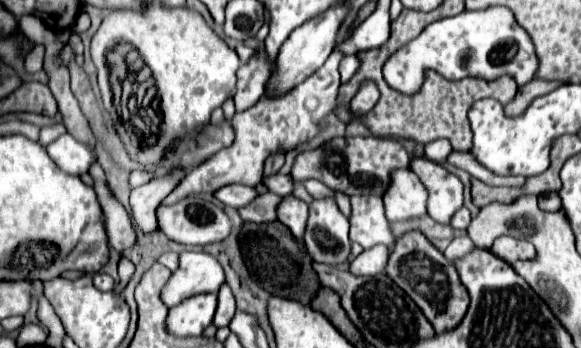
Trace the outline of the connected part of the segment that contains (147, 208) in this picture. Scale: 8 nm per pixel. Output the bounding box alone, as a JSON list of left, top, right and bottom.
[130,170,184,232]

